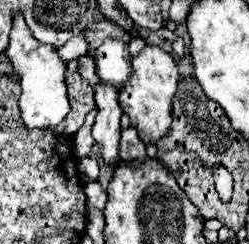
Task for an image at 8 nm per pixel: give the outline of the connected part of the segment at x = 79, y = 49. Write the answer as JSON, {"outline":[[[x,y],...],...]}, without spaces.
{"outline":[[[75,36],[63,48],[59,48],[59,56],[65,64],[71,60],[79,60],[83,54],[87,54],[87,40],[83,36]]]}

